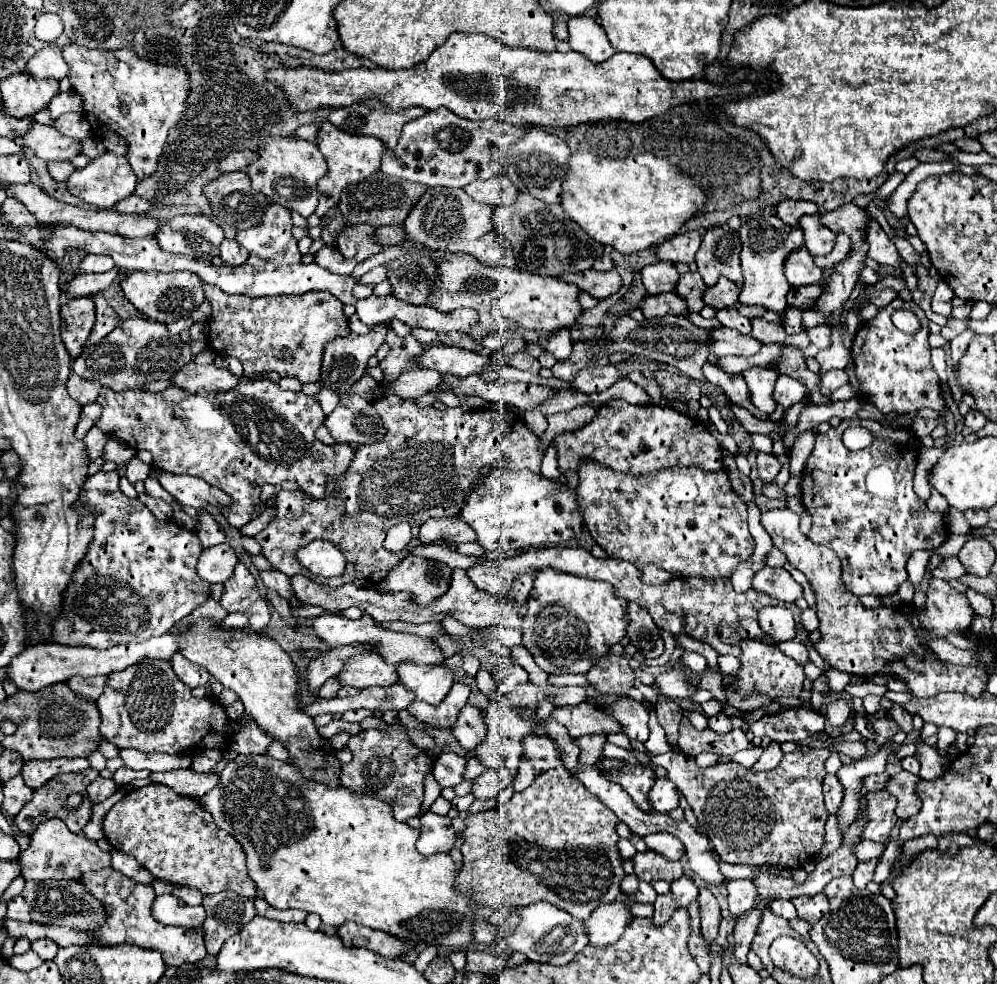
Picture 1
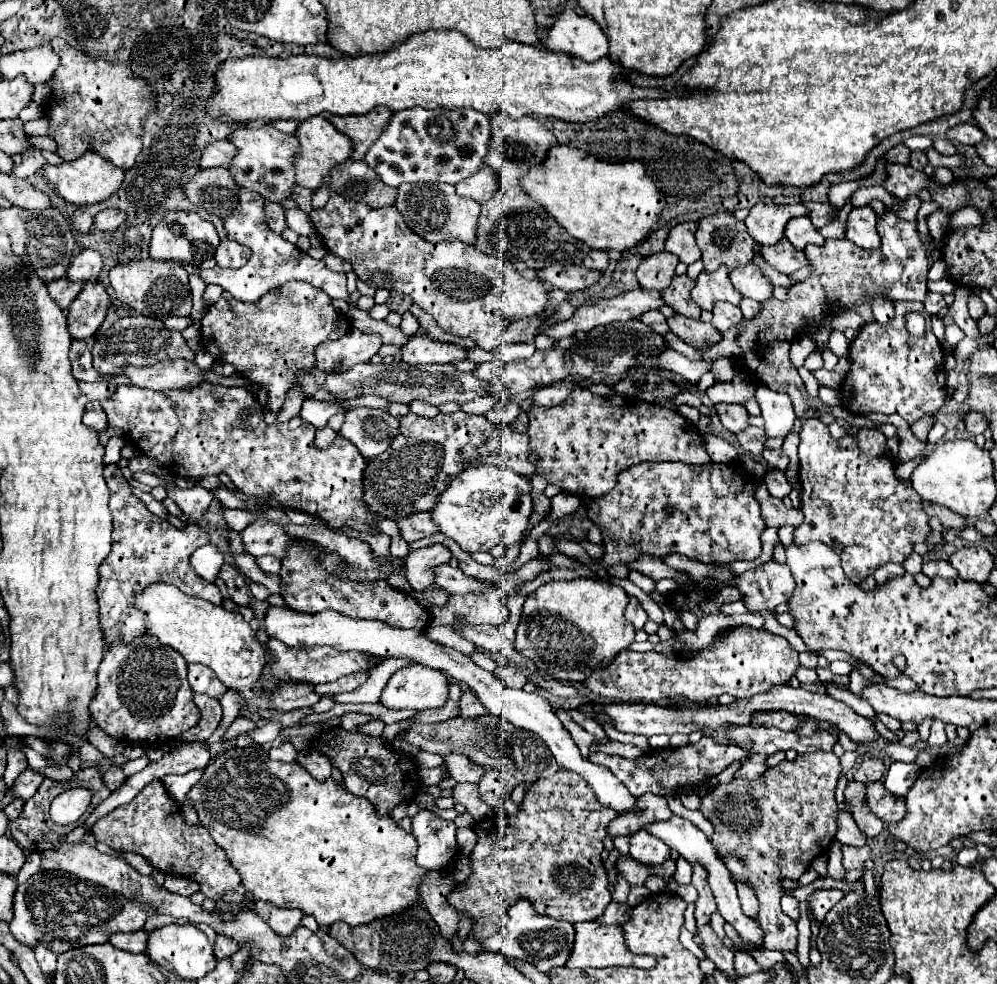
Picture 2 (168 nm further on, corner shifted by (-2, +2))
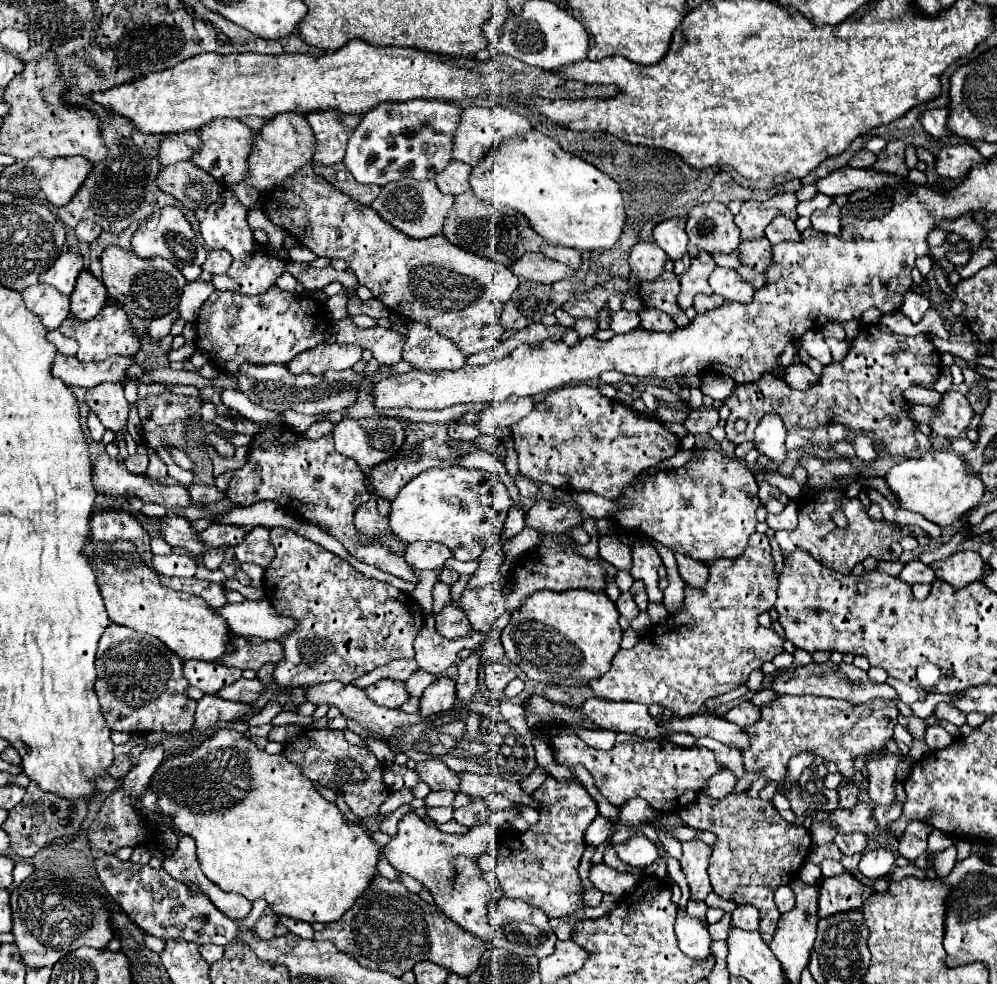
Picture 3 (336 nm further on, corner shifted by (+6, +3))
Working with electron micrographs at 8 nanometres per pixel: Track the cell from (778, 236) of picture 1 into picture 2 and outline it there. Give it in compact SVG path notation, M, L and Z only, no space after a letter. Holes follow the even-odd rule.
M749 263L747 267L731 269L729 279L731 279L735 291L739 291L743 297L751 297L759 303L771 299L771 295L773 295L773 285L761 275L761 271L753 263Z

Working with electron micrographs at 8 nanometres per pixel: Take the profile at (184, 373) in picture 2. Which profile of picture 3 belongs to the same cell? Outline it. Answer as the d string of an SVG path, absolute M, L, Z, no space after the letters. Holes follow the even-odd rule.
M57 352L55 364L53 364L53 376L61 378L67 386L81 386L91 388L103 382L113 384L125 384L127 380L127 368L135 366L135 358L125 356L111 356L103 362L79 362L77 358L67 358Z

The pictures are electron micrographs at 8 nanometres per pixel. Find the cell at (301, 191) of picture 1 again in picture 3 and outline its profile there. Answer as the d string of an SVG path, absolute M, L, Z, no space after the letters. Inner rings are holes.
M213 120L205 126L201 126L201 138L203 138L203 146L195 154L193 164L203 168L205 172L209 172L221 184L245 182L249 152L253 150L253 140L257 138L257 130L247 128L247 124L243 124L239 120Z

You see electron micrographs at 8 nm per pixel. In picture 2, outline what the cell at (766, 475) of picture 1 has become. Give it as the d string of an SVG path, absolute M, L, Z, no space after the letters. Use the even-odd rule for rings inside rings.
M771 471L765 475L765 485L769 489L769 495L771 497L777 497L777 499L783 499L791 493L791 485L787 483L787 477L783 471Z

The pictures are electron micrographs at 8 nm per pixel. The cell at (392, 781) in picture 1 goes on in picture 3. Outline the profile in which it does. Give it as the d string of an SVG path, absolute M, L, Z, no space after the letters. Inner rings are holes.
M307 730L295 742L285 746L285 758L297 764L311 782L319 782L343 794L349 810L357 818L375 814L389 796L389 788L385 788L383 784L383 764L373 756L367 746L355 748L353 744L349 744L343 736L343 730Z

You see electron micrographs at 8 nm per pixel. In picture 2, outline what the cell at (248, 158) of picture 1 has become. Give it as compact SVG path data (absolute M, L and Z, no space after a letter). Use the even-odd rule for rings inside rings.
M215 141L209 143L203 151L201 151L201 159L197 161L197 165L201 169L209 169L209 167L227 167L229 161L233 159L233 145L229 145L229 141Z

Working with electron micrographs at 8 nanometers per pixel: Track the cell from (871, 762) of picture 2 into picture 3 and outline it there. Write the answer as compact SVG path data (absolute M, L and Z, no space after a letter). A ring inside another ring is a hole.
M849 780L849 784L841 784L839 788L839 806L853 808L859 802L859 784Z

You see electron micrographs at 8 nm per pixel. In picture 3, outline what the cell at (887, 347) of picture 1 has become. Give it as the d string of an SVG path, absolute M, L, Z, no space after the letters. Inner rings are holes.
M863 324L857 338L851 342L847 356L841 362L825 366L819 384L807 390L789 388L783 378L773 374L761 376L761 380L753 384L739 384L735 394L725 400L725 404L731 408L725 426L727 438L735 444L753 440L753 430L765 412L777 412L787 428L803 426L813 430L817 424L845 424L851 428L847 442L851 442L855 430L871 430L885 448L885 454L907 456L911 450L929 448L931 442L921 434L915 420L909 418L911 404L903 398L903 392L917 384L931 390L941 368L941 356L925 334L899 336L889 326ZM899 342L907 342L907 350L901 350ZM739 418L747 420L747 430L743 434L735 432L735 422Z

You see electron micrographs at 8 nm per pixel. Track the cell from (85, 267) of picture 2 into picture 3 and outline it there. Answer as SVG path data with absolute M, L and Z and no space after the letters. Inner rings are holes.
M61 254L57 264L53 264L47 272L41 272L39 282L51 284L63 294L71 294L81 270L85 270L85 258L81 254Z

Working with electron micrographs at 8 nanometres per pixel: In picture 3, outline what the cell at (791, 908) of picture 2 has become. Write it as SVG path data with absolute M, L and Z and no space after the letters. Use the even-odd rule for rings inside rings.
M781 886L781 888L777 888L777 892L775 892L775 904L777 904L777 908L779 908L781 914L787 912L787 910L791 910L793 904L795 904L793 890L791 890L789 886Z

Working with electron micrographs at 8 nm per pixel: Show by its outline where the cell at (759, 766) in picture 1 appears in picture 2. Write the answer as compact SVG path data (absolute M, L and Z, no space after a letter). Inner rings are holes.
M749 757L737 771L735 771L735 779L747 779L747 781L751 781L751 779L757 779L761 773L765 773L765 757Z

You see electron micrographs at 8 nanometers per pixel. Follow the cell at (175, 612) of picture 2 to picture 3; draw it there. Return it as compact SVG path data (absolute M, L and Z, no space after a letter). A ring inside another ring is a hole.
M89 540L87 556L91 558L93 570L97 574L109 620L115 624L159 638L171 652L185 660L219 662L221 656L233 652L233 636L229 636L225 620L221 620L221 616L217 616L217 612L207 606L203 598L163 586L157 574L143 564L133 544L121 540L115 544L95 544Z

